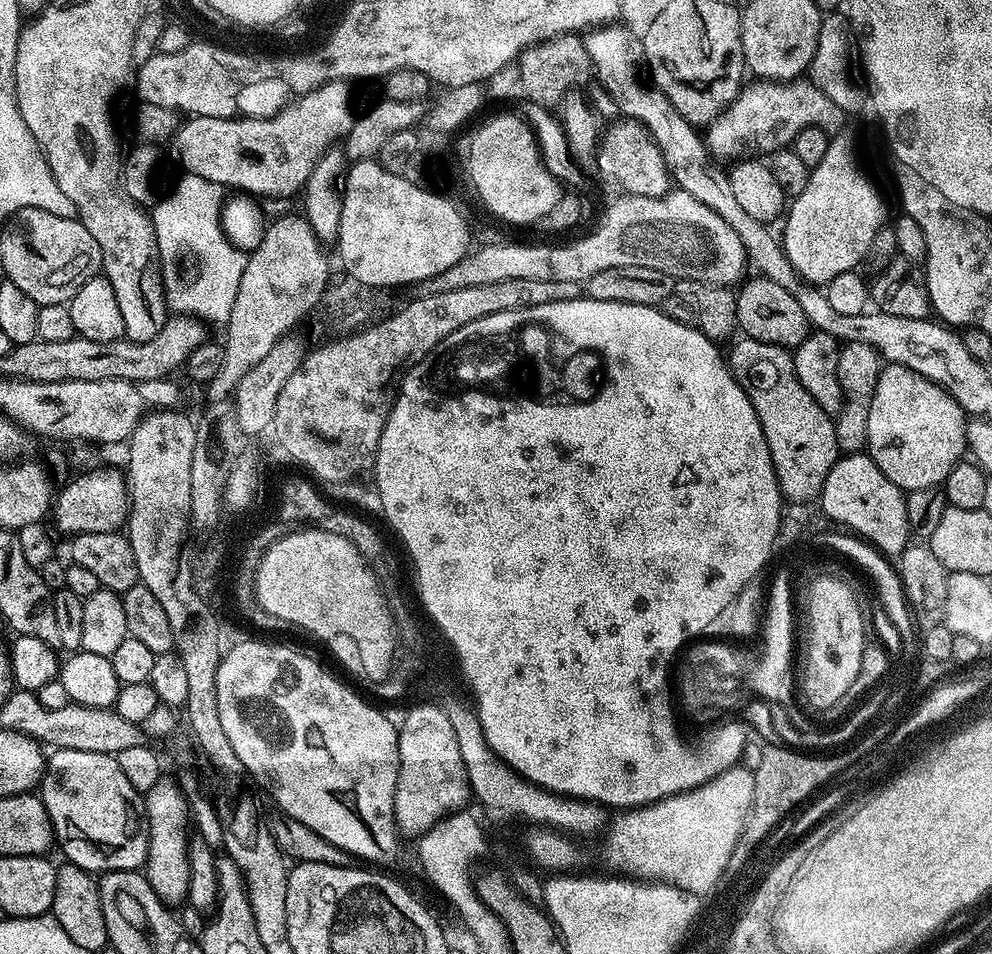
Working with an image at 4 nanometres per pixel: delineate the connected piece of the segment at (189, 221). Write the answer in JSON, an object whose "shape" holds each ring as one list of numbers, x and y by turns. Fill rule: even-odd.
{"shape":[[184,174,177,182,176,189,156,209,151,209,150,215,152,225,156,227,156,245,160,248,169,309,176,314,198,315,224,326,227,325,230,310,234,307,238,282,242,282,242,270,246,270,248,258,245,251,233,247,224,236,223,226,220,224,220,192,222,193,221,185,206,178],[186,249,200,258,200,269,189,284,184,284,176,273,176,262]]}

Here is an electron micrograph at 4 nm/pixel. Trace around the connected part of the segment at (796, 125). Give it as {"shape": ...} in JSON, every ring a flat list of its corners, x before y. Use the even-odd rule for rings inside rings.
{"shape":[[767,78,757,79,756,84,741,87,739,94,733,104,729,104,719,116,715,117,707,125,706,145,713,157,736,156,732,158,744,158,749,154,771,154,787,149,792,139,807,128,823,128,832,130,832,127,842,119,841,110,808,78,797,78,795,80,769,80]]}

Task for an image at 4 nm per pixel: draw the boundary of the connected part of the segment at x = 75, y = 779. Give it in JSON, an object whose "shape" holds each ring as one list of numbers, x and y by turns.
{"shape":[[55,749,47,757,38,795,52,823,55,843,64,851,63,859,67,863,93,874,143,869,144,861,148,859,148,829,142,811,142,796,122,775,113,753]]}

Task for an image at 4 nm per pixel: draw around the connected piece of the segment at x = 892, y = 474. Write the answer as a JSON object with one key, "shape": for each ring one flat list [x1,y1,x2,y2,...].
{"shape":[[885,363,880,370,878,386,874,390,874,402,870,402,870,422,868,423,867,455,905,493,923,488,943,485,944,479,960,463,968,448,968,425,966,413,958,402,942,385,927,380,922,374,904,365]]}

